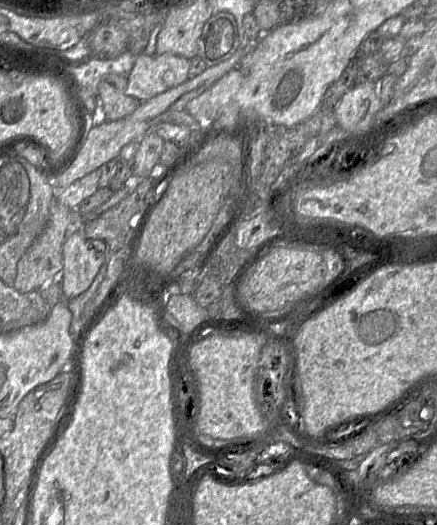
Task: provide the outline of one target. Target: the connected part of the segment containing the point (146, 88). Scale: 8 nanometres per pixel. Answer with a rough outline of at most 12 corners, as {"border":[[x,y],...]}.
{"border":[[136,56],[125,93],[146,101],[188,80],[190,60]]}

